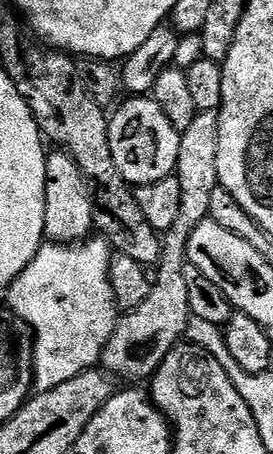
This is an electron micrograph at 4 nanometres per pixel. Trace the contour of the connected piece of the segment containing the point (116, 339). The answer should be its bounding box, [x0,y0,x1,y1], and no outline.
[102,110,220,384]

